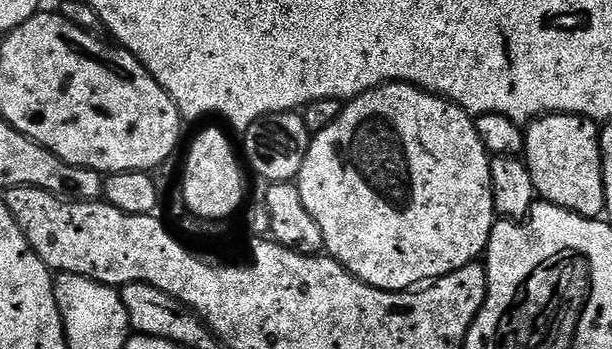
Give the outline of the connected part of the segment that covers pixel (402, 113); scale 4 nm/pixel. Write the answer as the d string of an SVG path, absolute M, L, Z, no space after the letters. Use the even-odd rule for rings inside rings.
M382 83L364 95L356 95L344 106L343 112L337 121L333 121L333 125L329 125L329 129L321 129L321 133L313 136L297 176L297 186L301 201L305 201L305 209L309 209L309 217L313 217L321 229L326 254L340 263L349 274L371 287L382 291L409 291L476 262L486 252L491 230L497 222L491 188L491 161L492 156L485 149L481 137L477 137L475 119L456 103L422 91L412 83Z

